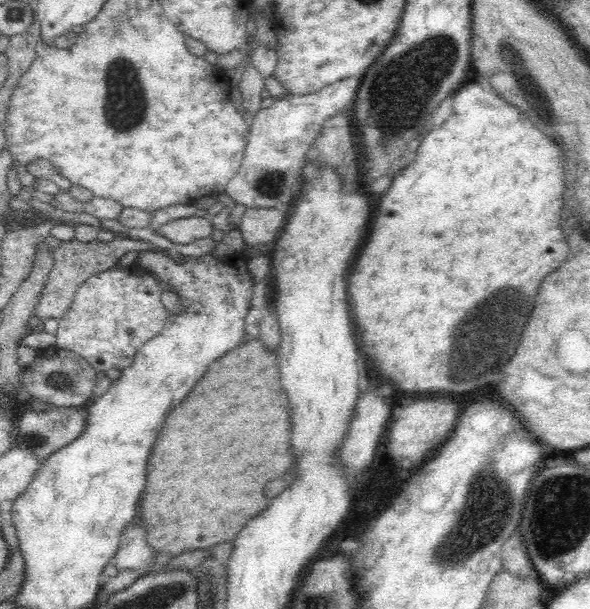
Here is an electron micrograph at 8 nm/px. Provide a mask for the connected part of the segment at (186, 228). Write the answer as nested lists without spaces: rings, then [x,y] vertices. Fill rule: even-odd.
[[[198,215],[170,221],[170,223],[162,225],[160,229],[156,229],[158,235],[162,235],[164,239],[178,243],[178,245],[188,245],[188,243],[196,243],[202,239],[212,239],[214,231],[216,229],[214,229],[212,221],[198,217]]]

